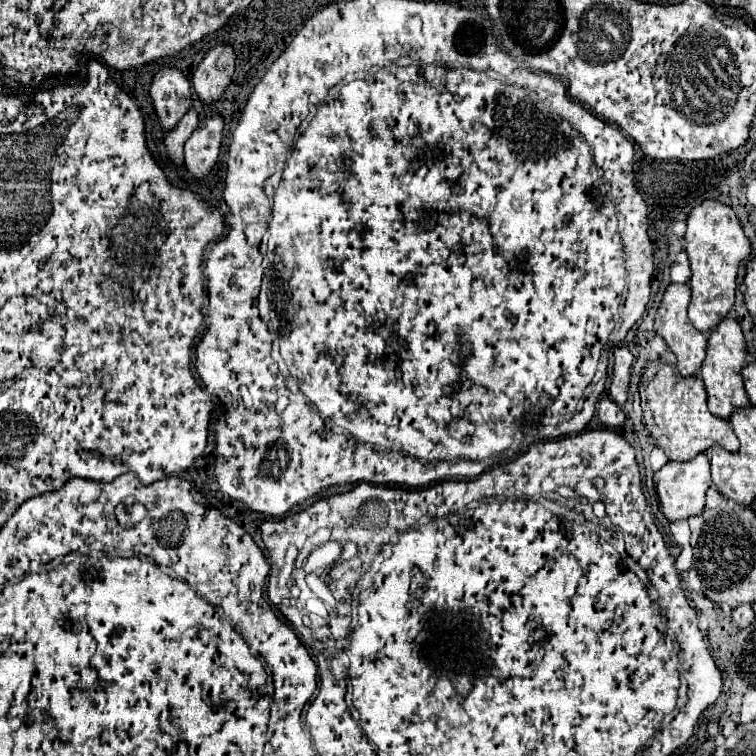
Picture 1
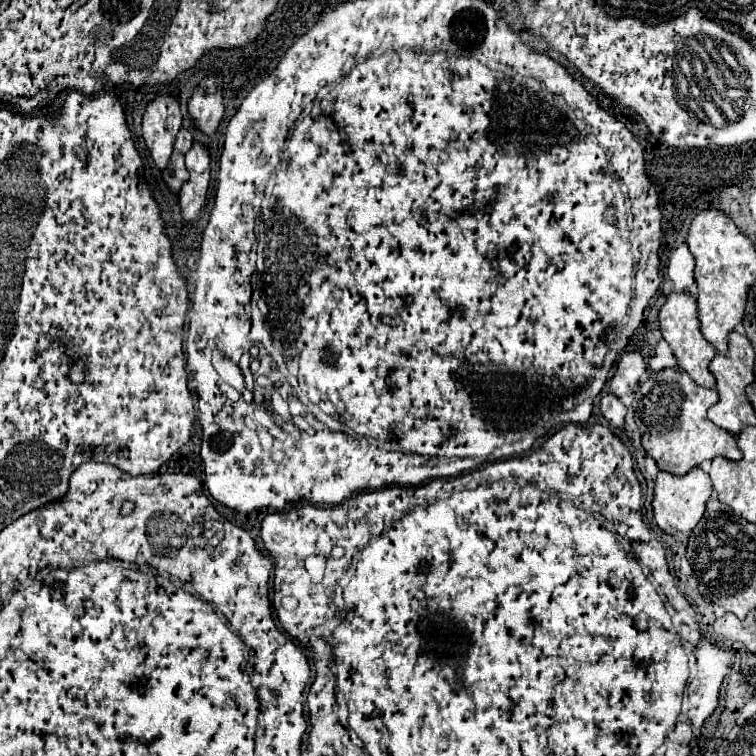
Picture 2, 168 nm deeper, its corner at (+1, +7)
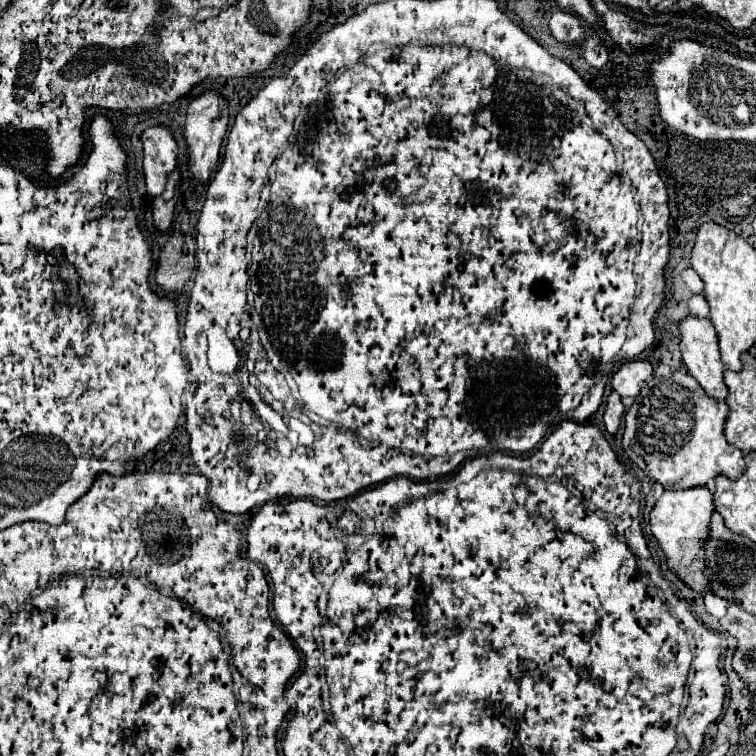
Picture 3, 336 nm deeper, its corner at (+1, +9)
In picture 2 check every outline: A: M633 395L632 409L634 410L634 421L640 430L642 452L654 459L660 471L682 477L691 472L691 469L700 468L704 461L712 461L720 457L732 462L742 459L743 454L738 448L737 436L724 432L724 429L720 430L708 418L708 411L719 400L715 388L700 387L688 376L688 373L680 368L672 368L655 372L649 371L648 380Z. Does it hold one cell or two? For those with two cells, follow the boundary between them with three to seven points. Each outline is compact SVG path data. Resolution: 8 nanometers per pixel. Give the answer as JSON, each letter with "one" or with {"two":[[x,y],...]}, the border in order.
{"A":"one"}

